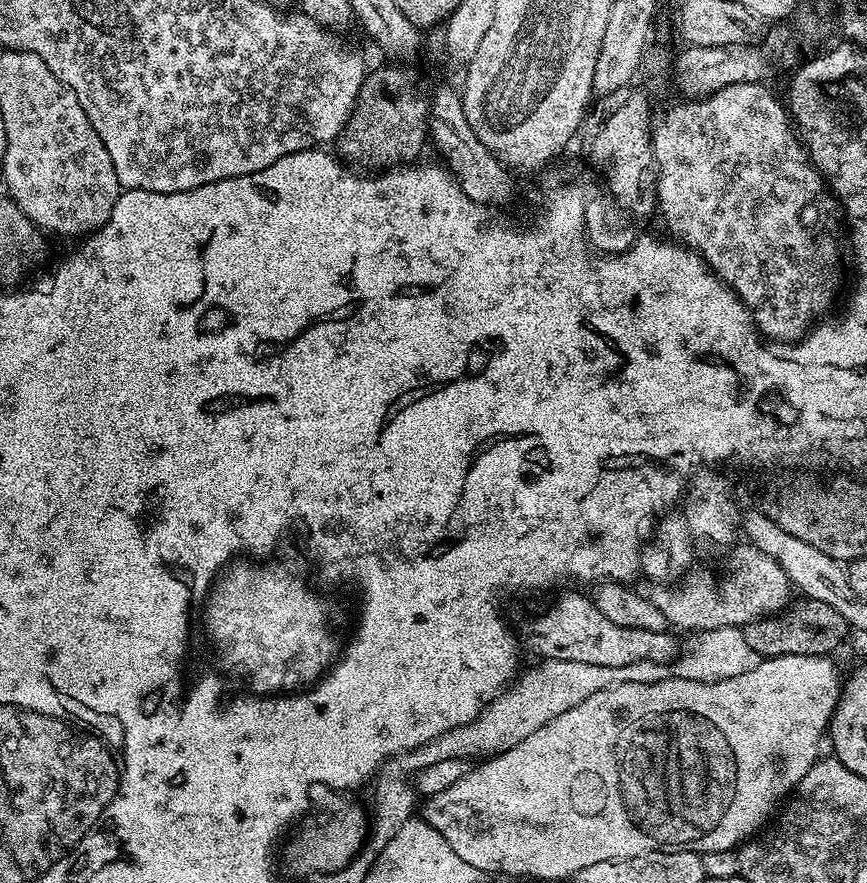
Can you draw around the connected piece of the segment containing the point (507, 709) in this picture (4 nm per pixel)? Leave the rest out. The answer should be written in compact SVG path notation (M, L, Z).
M561 660L539 661L537 668L521 675L511 686L504 689L499 696L493 696L483 707L484 728L504 728L504 740L515 746L525 740L534 730L546 726L546 722L558 718L558 714L566 714L566 710L574 710L578 702L586 702L590 694L598 694L598 690L606 690L609 684L625 684L626 682L646 682L653 684L656 680L665 679L665 665L660 662L646 664L627 664L611 668L596 666L591 662L562 662Z

